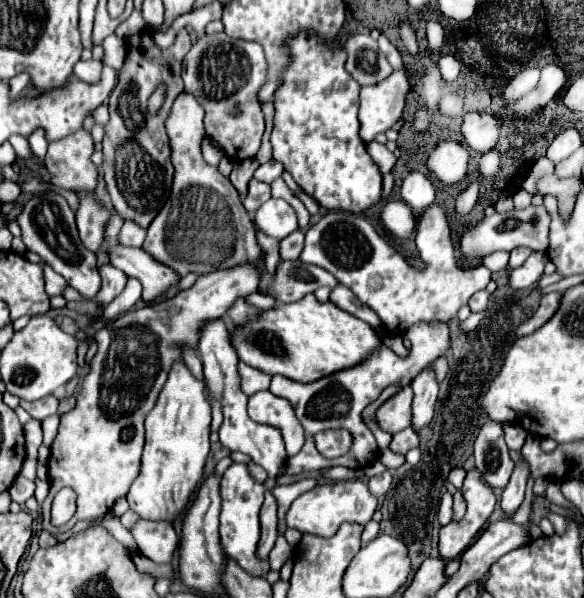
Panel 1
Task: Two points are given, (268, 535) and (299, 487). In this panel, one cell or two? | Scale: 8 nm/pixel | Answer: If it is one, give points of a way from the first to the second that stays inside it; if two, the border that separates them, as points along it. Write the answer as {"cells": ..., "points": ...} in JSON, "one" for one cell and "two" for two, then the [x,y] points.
{"cells":"two","points":[[271,491],[271,494],[273,494],[273,496],[277,499],[278,521],[280,530]]}

